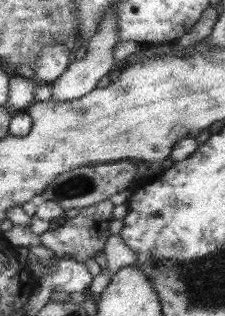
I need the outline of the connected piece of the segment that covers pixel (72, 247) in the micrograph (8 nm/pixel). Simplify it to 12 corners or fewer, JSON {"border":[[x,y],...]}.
{"border":[[113,204],[84,207],[40,234],[58,259],[94,259],[109,238]]}

